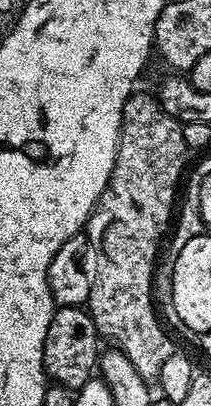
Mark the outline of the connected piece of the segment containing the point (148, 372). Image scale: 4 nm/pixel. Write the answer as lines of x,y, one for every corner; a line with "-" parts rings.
142,90
132,92
125,102
123,125
119,134
119,149
113,174
109,178
107,189
95,203
85,229
90,251
95,251
96,264
85,307
91,313
100,337
104,341
111,340
107,342
122,350
143,380
155,382
159,379
165,358
171,356
173,345
166,330
159,325
159,316
151,301
151,279
155,276
155,255
159,252
159,239
162,238
163,231
168,231
173,220
171,207
175,204
175,187
183,176
189,149
183,137
183,125
159,105
152,93
150,96

